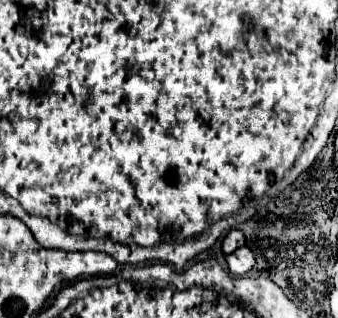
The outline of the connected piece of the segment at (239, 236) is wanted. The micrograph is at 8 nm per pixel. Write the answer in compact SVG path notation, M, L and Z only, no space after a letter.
M232 229L222 241L222 251L224 251L224 255L230 255L232 251L236 251L242 245L244 245L244 233L240 229Z

